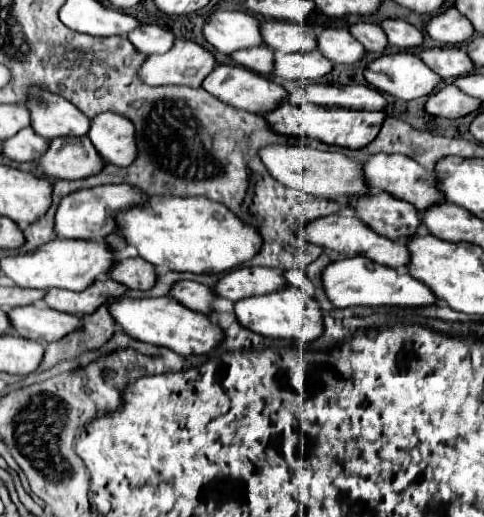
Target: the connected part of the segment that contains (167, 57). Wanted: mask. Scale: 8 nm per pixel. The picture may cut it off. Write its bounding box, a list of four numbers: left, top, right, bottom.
[138,40,216,86]

